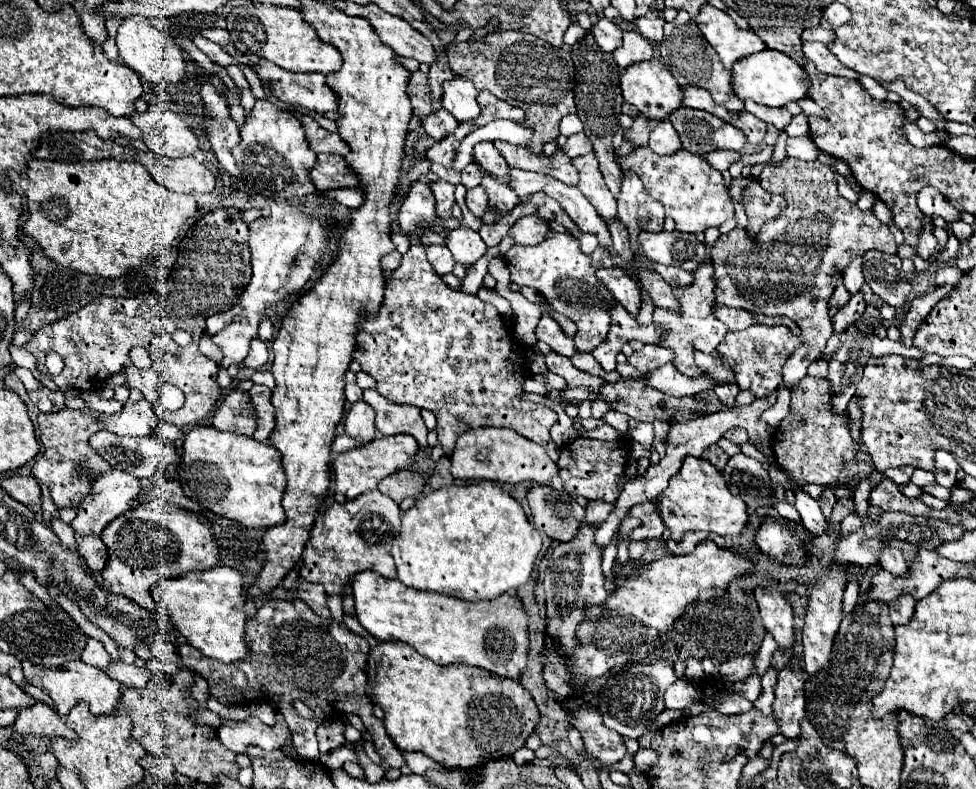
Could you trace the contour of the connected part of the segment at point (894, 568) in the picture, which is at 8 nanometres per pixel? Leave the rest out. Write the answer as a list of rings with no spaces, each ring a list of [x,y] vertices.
[[[883,546],[881,550],[883,550],[883,554],[879,556],[879,564],[881,564],[887,572],[891,572],[891,574],[895,574],[895,576],[905,576],[905,574],[907,574],[907,564],[905,564],[905,560],[903,560],[903,556],[901,556],[901,550],[889,548],[889,546]]]

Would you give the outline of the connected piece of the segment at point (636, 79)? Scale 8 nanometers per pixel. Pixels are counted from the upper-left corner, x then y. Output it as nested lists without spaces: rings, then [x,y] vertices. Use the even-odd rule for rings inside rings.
[[[653,58],[649,62],[637,62],[629,68],[625,68],[619,84],[621,84],[621,92],[623,92],[625,102],[633,104],[641,114],[645,114],[651,120],[663,120],[675,108],[681,106],[681,88],[675,82],[675,78],[671,76],[671,72],[657,58]]]

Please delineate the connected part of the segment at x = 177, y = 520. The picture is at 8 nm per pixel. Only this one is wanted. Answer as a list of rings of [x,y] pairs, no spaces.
[[[149,500],[131,508],[101,532],[101,540],[109,556],[101,570],[103,588],[133,600],[149,612],[155,612],[151,598],[153,584],[187,572],[209,570],[219,564],[219,548],[213,540],[209,520],[165,500]]]

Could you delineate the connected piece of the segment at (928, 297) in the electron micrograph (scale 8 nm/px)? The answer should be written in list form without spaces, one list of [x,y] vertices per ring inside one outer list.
[[[945,284],[945,286],[935,286],[933,292],[927,292],[925,296],[921,298],[913,298],[911,304],[909,304],[909,310],[899,326],[899,332],[901,332],[901,344],[903,346],[911,346],[911,340],[915,336],[915,330],[917,326],[923,322],[923,318],[931,312],[931,308],[945,296],[949,296],[951,292],[955,290],[953,284]]]

